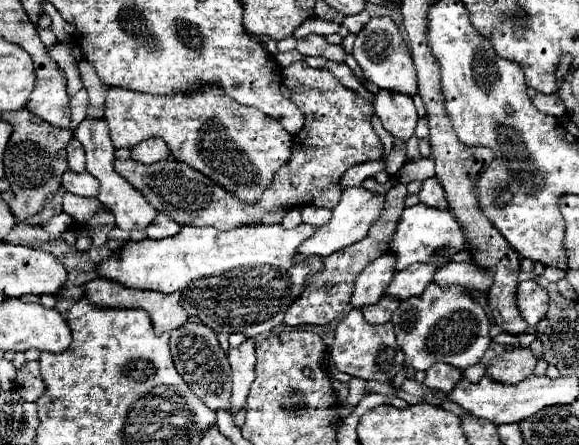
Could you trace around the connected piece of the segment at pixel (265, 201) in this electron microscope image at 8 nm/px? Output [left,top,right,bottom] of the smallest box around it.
[115,61,383,229]

